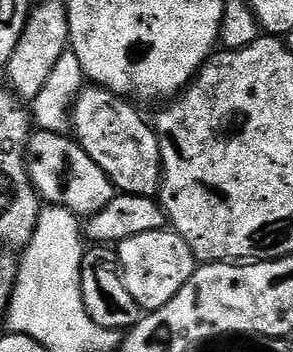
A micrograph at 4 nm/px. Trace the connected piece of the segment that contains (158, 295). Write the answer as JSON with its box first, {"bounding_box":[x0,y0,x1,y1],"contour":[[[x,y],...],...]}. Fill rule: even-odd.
{"bounding_box":[115,228,199,312],"contour":[[[172,228],[143,232],[143,236],[131,236],[131,240],[116,243],[115,249],[123,284],[127,284],[131,300],[135,300],[135,304],[139,304],[145,312],[163,308],[163,304],[171,304],[179,288],[191,280],[199,265],[187,240],[183,240],[183,236],[179,236]]]}

